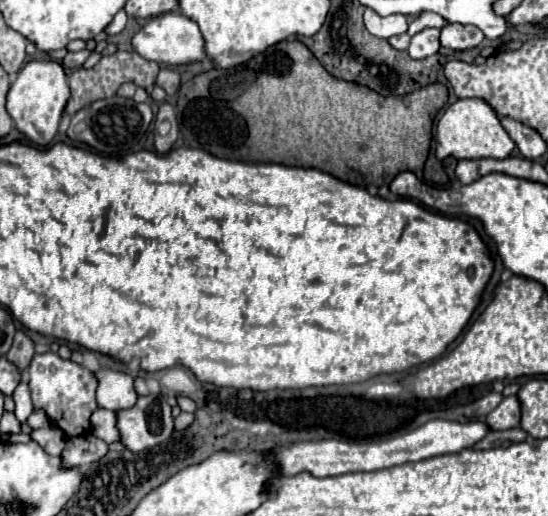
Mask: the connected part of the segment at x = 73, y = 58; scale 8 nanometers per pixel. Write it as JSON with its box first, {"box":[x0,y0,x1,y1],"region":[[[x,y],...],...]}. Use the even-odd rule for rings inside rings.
{"box":[62,49,92,68],"region":[[[84,49],[76,52],[68,52],[62,60],[62,65],[68,68],[80,68],[92,52]]]}

